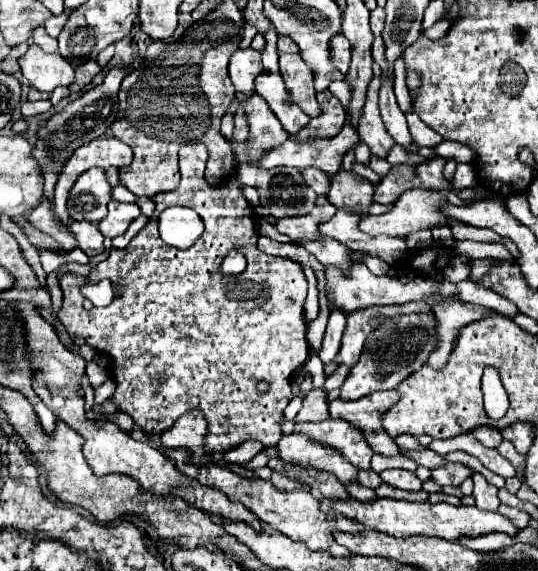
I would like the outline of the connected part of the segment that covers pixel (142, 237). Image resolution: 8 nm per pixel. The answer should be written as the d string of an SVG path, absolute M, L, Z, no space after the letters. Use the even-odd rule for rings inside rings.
M196 142L196 144L184 144L180 148L180 174L182 174L182 180L178 184L176 190L172 192L164 192L164 202L156 202L156 214L150 218L150 222L142 228L140 234L134 236L134 240L128 244L126 250L116 250L112 248L110 250L110 256L100 262L96 268L92 268L90 276L86 280L90 282L98 282L98 280L112 280L114 286L118 288L118 294L114 298L114 304L110 304L108 308L98 308L98 310L84 310L82 306L82 294L80 294L80 286L84 282L82 276L74 276L74 274L60 274L60 286L62 286L62 292L64 292L64 304L58 312L58 318L60 322L64 324L64 328L68 330L68 334L72 338L80 336L86 340L86 344L90 344L92 348L96 348L98 352L104 352L110 356L112 360L112 376L116 380L116 392L112 396L114 404L118 406L120 412L126 412L132 416L132 420L138 424L138 428L144 432L144 434L162 434L166 432L168 428L172 428L172 424L188 410L192 408L200 408L204 410L206 414L206 420L210 424L210 434L208 434L208 450L210 452L228 452L236 446L240 446L240 442L246 442L246 440L260 440L264 446L276 446L278 440L282 438L282 420L284 420L284 408L288 406L288 402L292 400L292 392L290 392L290 382L292 378L298 374L298 368L302 368L310 356L310 346L308 346L308 340L306 340L306 318L304 318L304 300L306 300L306 288L308 288L308 282L306 282L306 276L304 276L304 270L300 264L288 260L288 258L276 258L276 256L268 256L264 252L260 252L256 248L256 224L258 224L258 216L256 212L252 210L252 206L246 202L244 194L242 194L242 186L240 184L224 184L220 188L212 188L208 186L208 182L204 180L204 168L206 168L206 160L208 160L208 150L204 144ZM170 206L186 206L186 208L194 208L200 218L204 220L204 234L188 248L188 250L178 250L174 246L168 246L160 240L160 234L158 234L158 220L156 216L164 210L164 208L170 208ZM230 250L238 250L244 254L246 258L246 270L242 274L236 276L236 280L222 280L222 274L220 274L220 266L222 266L222 260L226 258L226 254ZM258 382L266 382L268 384L268 390L264 394L258 392Z

